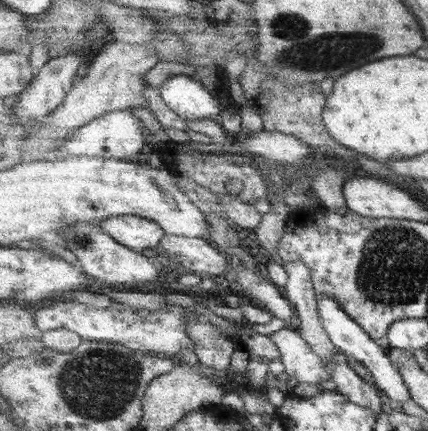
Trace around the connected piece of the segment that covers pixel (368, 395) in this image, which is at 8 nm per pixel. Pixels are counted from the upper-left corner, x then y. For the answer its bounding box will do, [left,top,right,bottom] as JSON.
[331,350,383,413]

